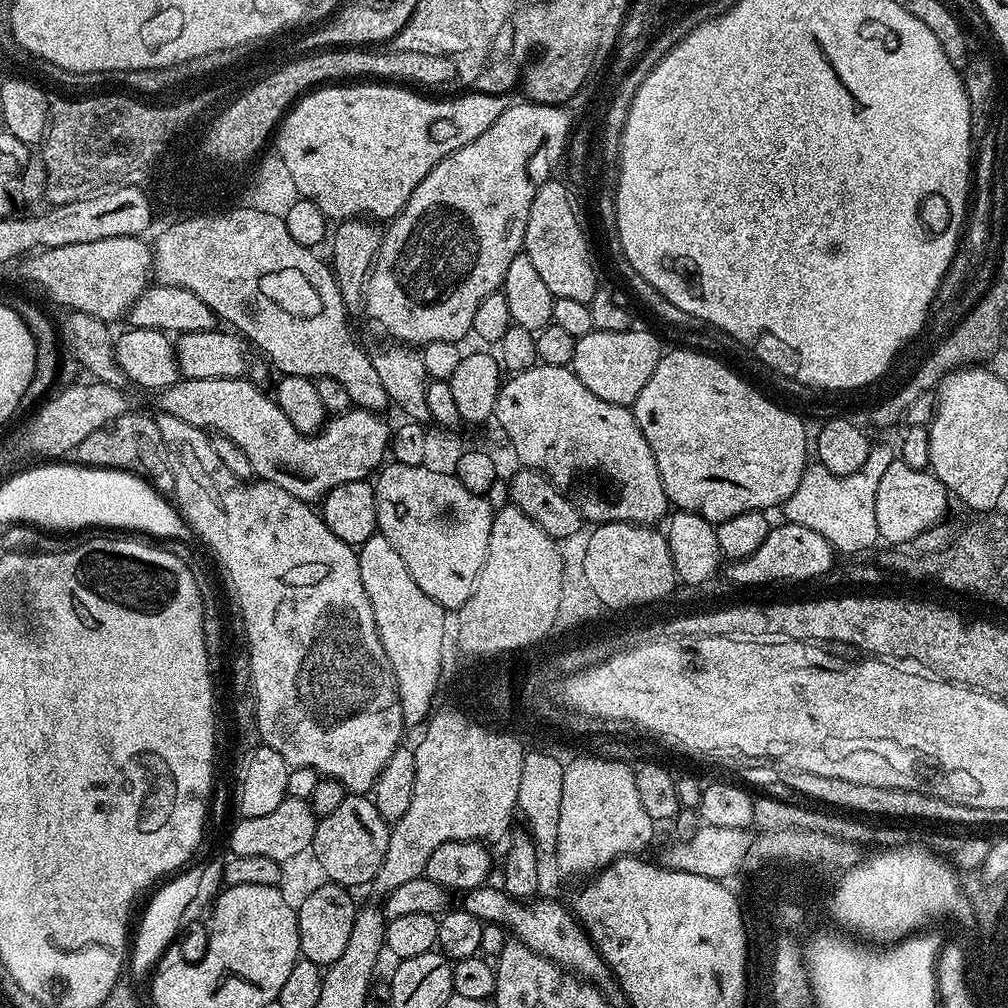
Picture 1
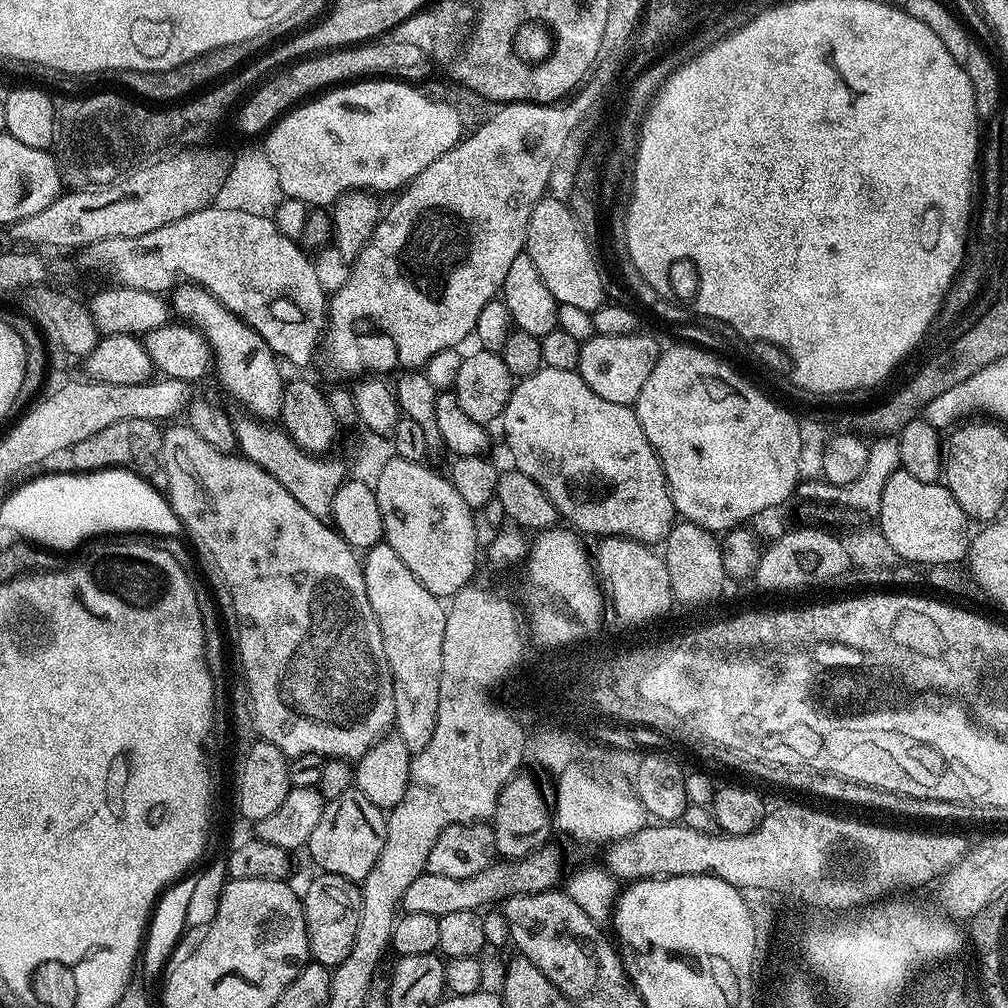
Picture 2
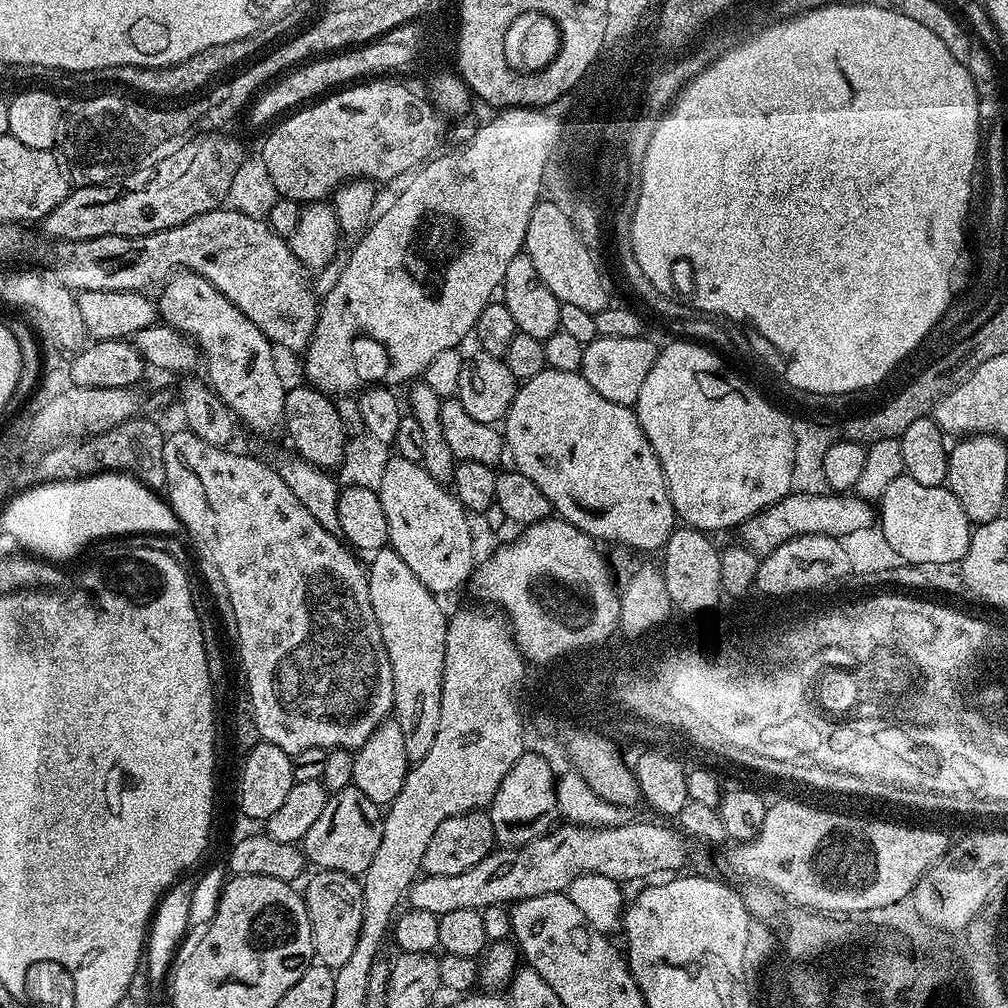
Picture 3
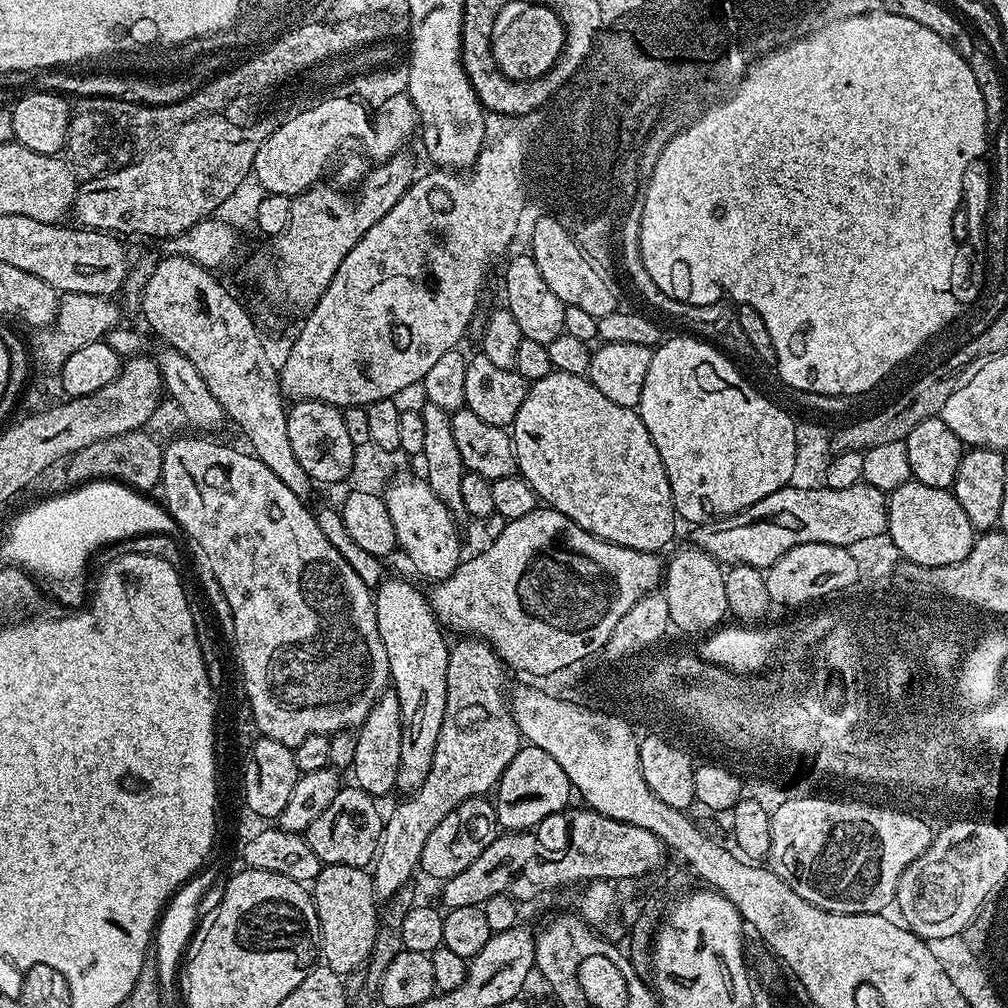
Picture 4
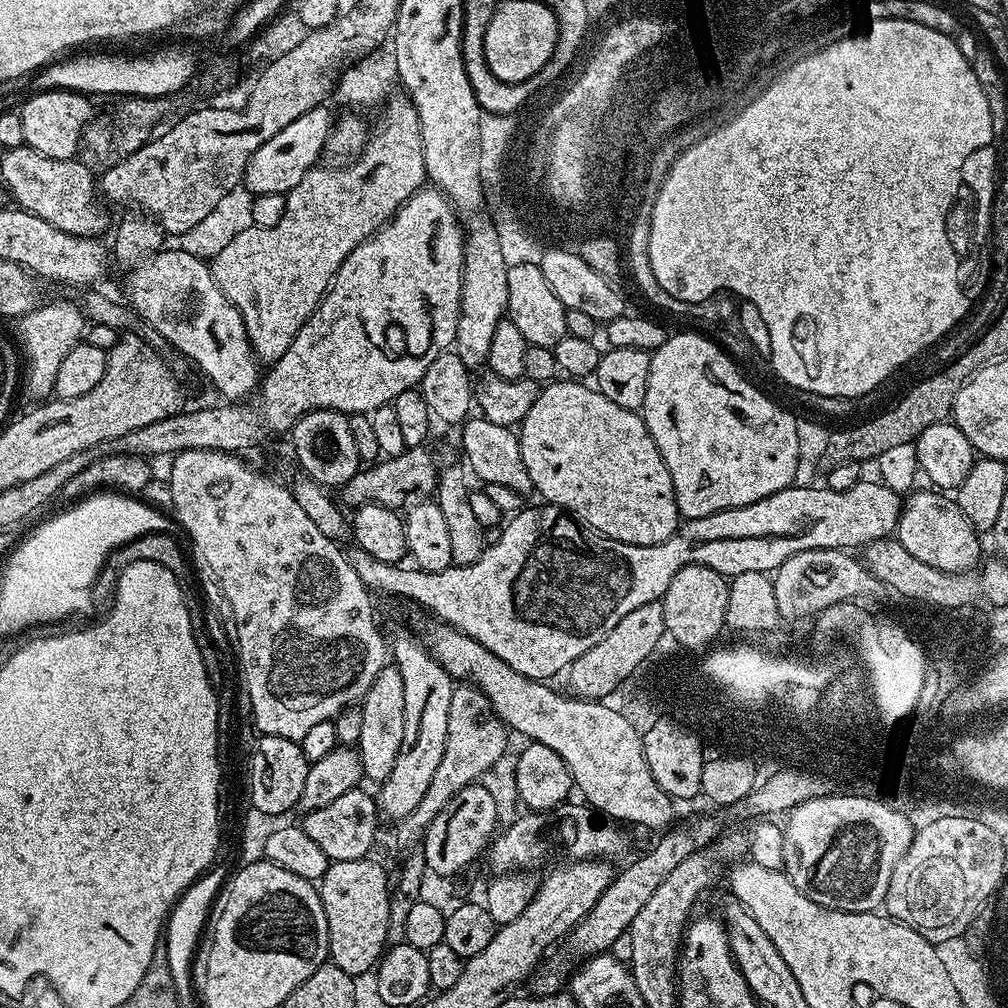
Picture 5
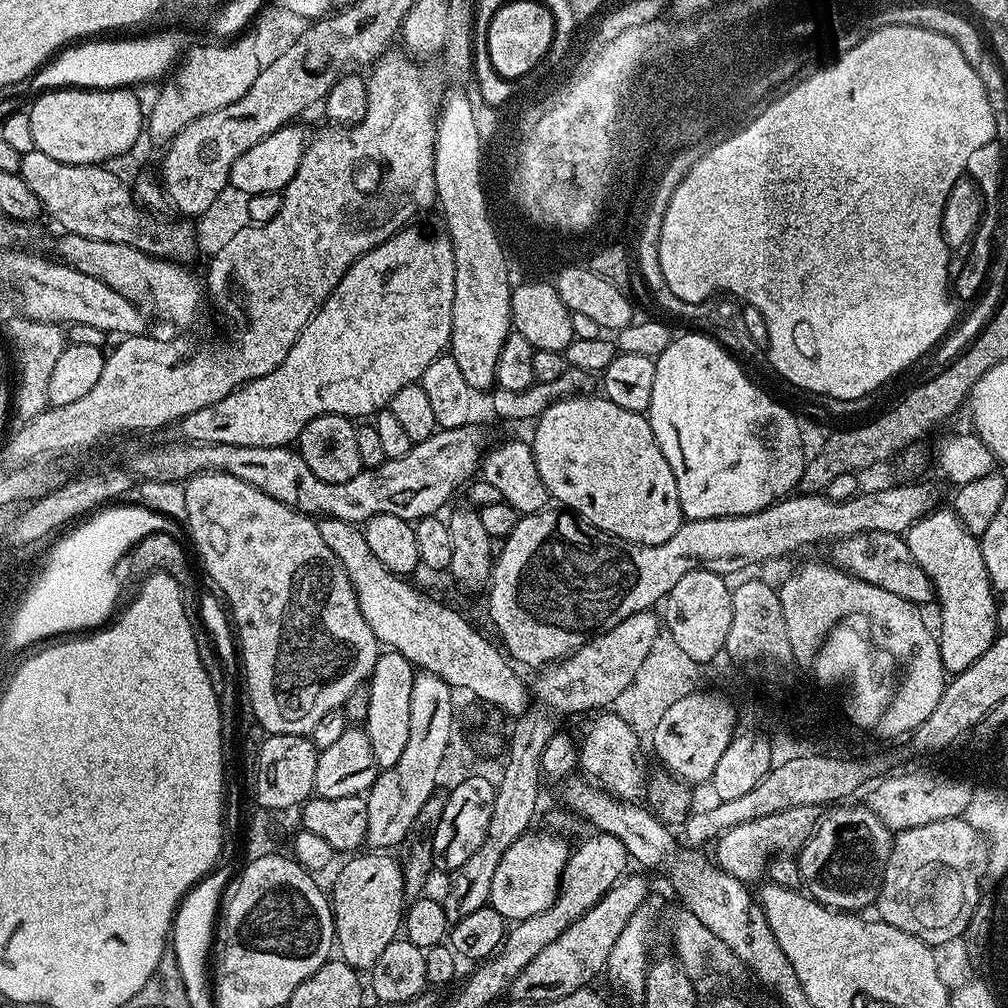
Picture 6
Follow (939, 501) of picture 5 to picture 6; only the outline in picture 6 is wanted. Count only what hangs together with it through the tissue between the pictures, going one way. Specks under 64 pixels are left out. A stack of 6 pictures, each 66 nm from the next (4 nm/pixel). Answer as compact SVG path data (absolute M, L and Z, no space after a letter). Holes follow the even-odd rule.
M937 507L928 512L921 520L914 522L906 533L906 539L910 546L910 554L914 554L914 562L926 570L926 574L932 580L935 599L940 600L940 628L938 627L938 639L940 642L940 653L942 654L942 666L945 673L955 674L966 670L966 666L974 666L986 650L997 638L996 629L996 599L990 578L986 574L986 562L982 562L982 550L977 537L966 530L963 520L956 517L951 507Z

